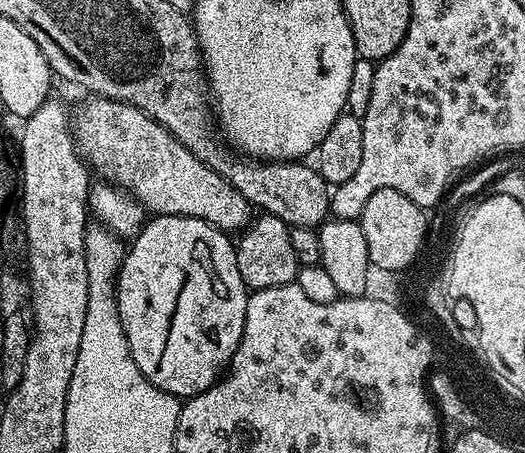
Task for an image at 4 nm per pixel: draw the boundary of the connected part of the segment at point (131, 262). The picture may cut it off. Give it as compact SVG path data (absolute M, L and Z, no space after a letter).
M171 215L170 217L154 216L152 219L146 220L140 232L132 238L131 244L124 250L116 282L117 314L123 323L123 331L127 335L127 343L131 347L131 355L135 359L139 371L143 371L145 378L155 387L167 391L172 397L178 399L188 399L199 395L210 389L226 372L229 360L235 355L235 351L239 347L239 339L243 335L249 293L245 280L239 275L234 242L220 229L216 229L214 225L208 225L203 219Z

